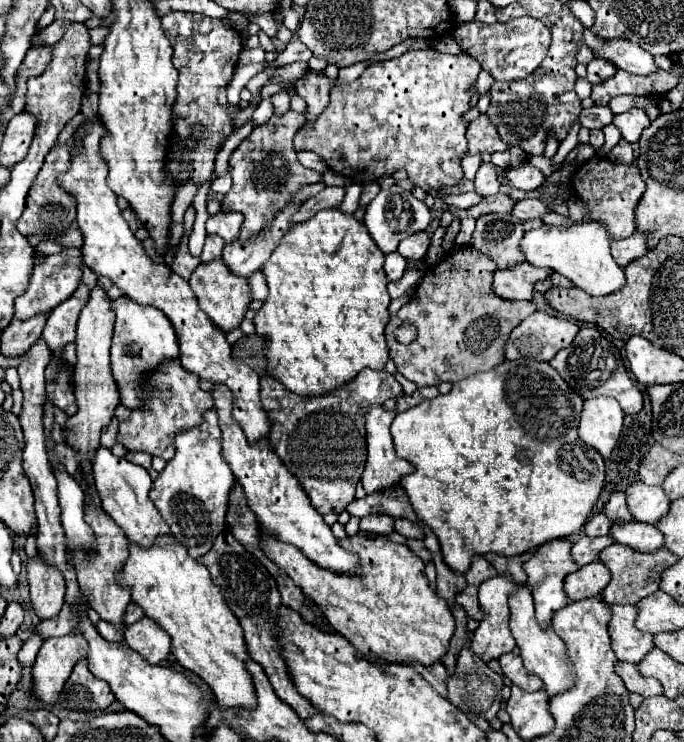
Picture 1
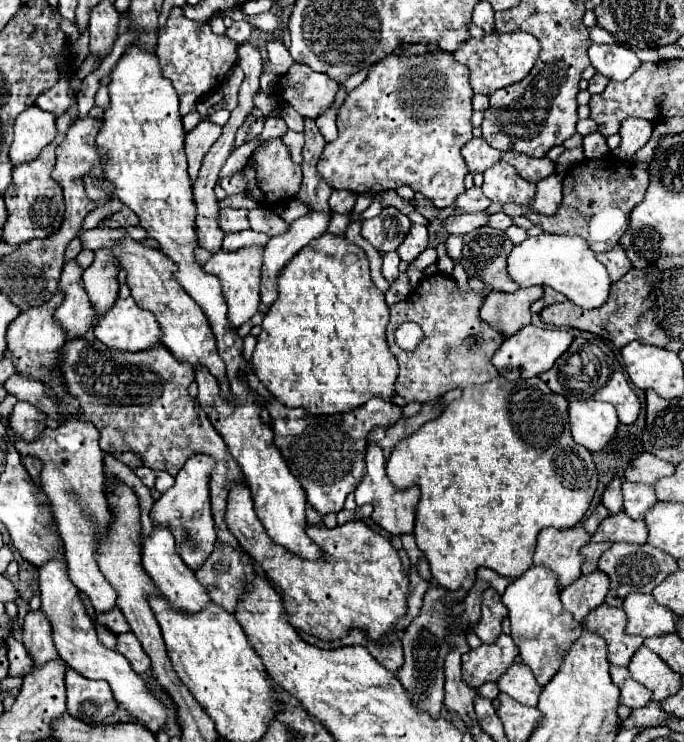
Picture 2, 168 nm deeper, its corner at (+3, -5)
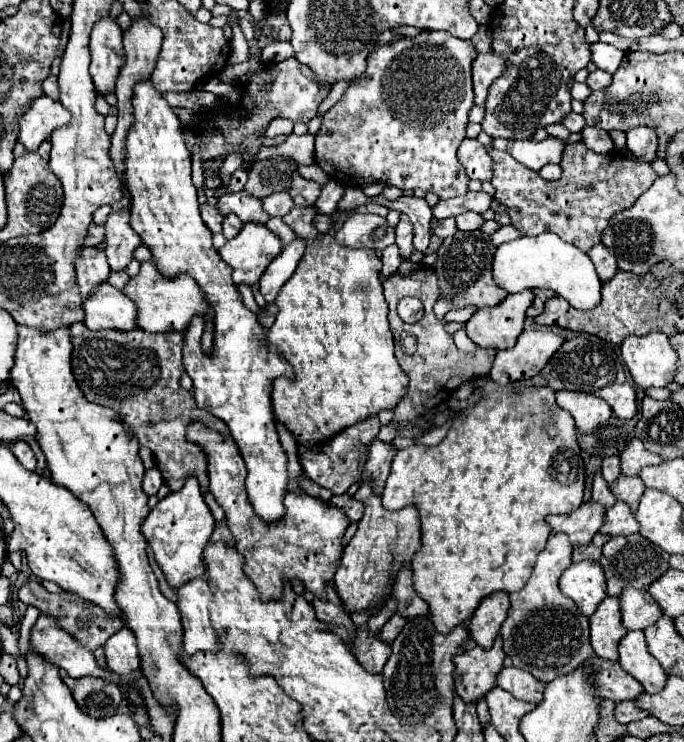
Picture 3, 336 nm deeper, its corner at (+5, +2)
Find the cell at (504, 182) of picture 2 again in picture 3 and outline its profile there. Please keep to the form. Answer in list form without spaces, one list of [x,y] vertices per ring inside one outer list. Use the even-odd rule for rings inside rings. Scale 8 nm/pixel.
[[[570,142],[566,146],[560,162],[562,176],[556,182],[544,180],[538,172],[522,166],[494,146],[486,146],[486,150],[494,160],[492,186],[496,188],[496,200],[508,208],[510,224],[524,236],[554,232],[584,252],[600,242],[608,220],[616,212],[630,208],[650,188],[654,178],[658,178],[648,162],[626,158],[620,152],[598,154],[586,148],[584,142]]]

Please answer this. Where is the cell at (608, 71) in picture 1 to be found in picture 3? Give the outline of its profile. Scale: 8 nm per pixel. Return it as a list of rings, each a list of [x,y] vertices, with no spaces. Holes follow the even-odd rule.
[[[594,70],[586,78],[586,84],[590,90],[604,90],[606,86],[610,86],[610,82],[612,82],[612,76],[606,74],[604,70]]]

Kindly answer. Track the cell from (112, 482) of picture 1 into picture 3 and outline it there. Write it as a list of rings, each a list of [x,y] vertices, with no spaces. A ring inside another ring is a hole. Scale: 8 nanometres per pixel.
[[[198,578],[192,582],[186,582],[182,588],[178,588],[178,608],[182,614],[182,626],[184,626],[184,650],[186,654],[196,652],[216,652],[218,650],[218,638],[210,626],[208,618],[208,606],[210,606],[210,588],[208,584]]]

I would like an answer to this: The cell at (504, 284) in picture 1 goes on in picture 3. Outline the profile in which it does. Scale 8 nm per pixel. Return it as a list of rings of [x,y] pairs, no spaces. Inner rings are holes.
[[[532,290],[510,294],[490,310],[476,310],[466,322],[468,338],[480,348],[508,350],[516,344],[524,328],[526,310],[532,306]]]

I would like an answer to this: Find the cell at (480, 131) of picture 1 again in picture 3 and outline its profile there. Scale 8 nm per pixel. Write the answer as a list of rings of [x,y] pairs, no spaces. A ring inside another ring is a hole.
[[[464,138],[464,142],[458,148],[458,160],[462,162],[462,166],[470,178],[480,180],[480,182],[492,180],[492,176],[494,176],[492,158],[486,154],[484,146],[478,140]]]

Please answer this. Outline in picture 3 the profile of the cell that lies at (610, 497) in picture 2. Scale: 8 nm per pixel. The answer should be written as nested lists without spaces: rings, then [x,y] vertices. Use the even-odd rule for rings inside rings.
[[[618,456],[604,458],[604,462],[602,462],[602,474],[604,474],[604,480],[608,484],[612,484],[620,476],[620,460],[618,460]]]

